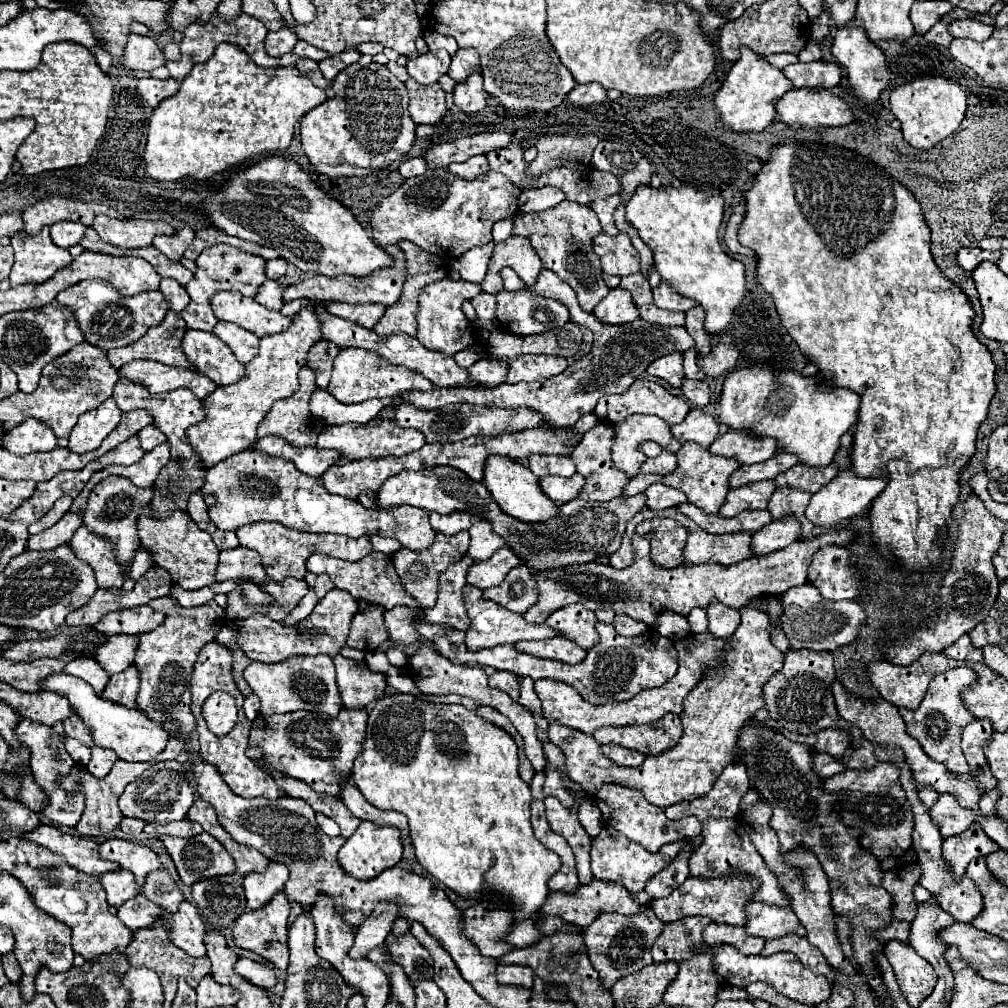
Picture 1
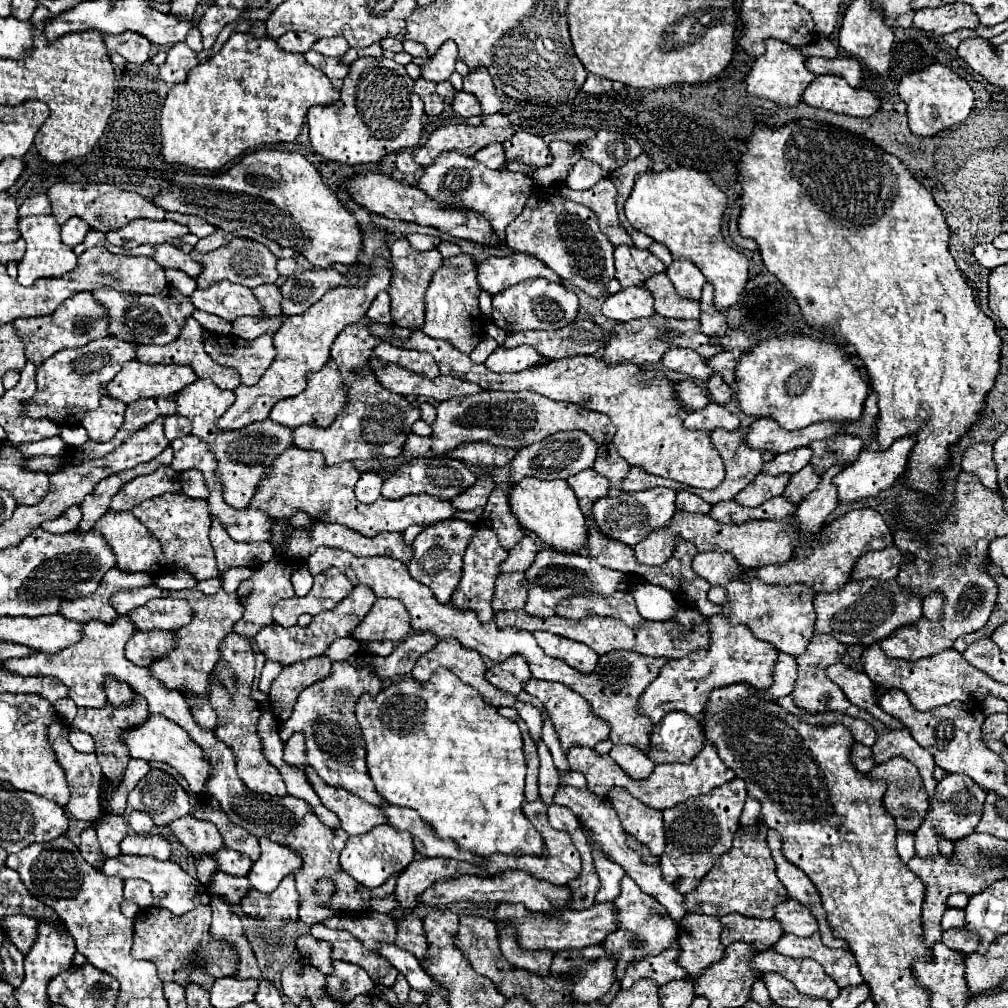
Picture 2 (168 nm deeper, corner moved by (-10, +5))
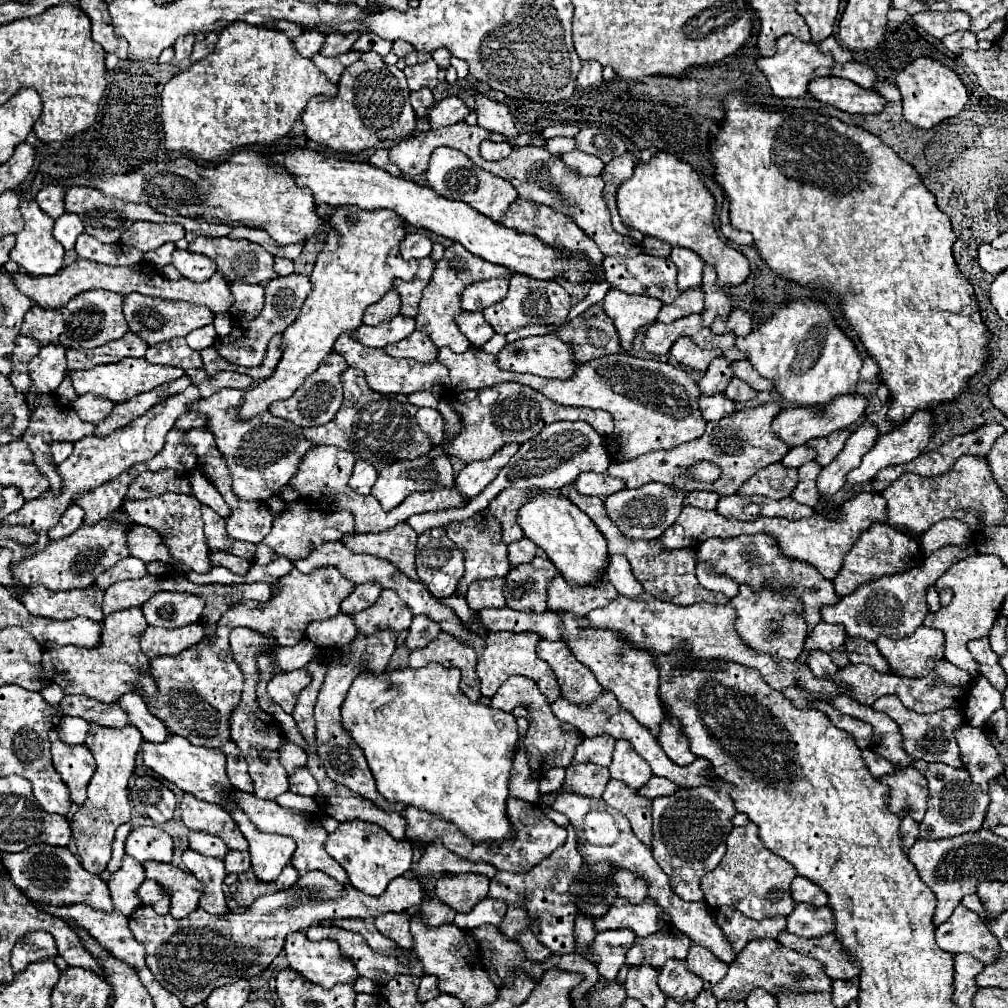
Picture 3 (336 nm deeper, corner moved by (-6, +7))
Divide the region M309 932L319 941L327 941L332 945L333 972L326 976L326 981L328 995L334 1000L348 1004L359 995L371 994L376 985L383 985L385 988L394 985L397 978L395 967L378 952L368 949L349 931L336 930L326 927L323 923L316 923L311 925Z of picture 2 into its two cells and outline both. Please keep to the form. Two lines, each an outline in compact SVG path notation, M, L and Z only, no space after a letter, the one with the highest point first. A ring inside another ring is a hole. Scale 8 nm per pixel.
M323 923L311 925L309 932L319 941L327 941L332 945L331 958L335 961L347 961L366 971L372 982L391 988L397 978L397 970L378 952L368 949L349 931L336 930Z
M347 961L333 962L333 972L326 976L328 995L343 1004L359 995L371 994L375 982L357 965Z

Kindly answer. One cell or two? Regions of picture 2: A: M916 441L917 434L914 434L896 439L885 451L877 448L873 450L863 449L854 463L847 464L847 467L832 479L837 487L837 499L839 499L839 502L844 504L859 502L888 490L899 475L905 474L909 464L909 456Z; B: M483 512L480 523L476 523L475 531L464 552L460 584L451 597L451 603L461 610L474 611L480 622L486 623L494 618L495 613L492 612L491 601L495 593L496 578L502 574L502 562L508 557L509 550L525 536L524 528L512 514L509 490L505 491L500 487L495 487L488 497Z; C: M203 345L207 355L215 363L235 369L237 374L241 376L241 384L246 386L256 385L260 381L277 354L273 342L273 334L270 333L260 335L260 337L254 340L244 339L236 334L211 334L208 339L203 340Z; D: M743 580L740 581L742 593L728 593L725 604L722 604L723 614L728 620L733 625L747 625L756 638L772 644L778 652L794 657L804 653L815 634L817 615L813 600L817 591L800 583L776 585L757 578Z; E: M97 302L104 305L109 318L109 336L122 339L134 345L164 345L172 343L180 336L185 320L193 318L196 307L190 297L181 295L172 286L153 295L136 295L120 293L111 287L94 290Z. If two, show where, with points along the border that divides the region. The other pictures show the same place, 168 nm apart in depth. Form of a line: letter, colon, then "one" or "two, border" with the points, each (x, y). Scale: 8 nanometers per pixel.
A: one
B: two, border (480, 523), (484, 523), (495, 534), (498, 542), (508, 550)
C: one
D: one
E: one

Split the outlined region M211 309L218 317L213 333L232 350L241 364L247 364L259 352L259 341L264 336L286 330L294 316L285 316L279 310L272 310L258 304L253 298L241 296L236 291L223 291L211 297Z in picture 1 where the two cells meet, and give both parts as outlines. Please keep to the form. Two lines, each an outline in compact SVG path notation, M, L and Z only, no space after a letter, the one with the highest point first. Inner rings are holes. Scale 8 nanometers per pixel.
M223 291L211 297L211 309L218 321L242 326L257 338L286 330L294 316L285 316L279 310L272 310L258 304L253 298L241 296L236 291Z
M219 321L213 333L232 350L241 364L247 364L259 352L260 338L248 332L242 326L237 326L231 322Z

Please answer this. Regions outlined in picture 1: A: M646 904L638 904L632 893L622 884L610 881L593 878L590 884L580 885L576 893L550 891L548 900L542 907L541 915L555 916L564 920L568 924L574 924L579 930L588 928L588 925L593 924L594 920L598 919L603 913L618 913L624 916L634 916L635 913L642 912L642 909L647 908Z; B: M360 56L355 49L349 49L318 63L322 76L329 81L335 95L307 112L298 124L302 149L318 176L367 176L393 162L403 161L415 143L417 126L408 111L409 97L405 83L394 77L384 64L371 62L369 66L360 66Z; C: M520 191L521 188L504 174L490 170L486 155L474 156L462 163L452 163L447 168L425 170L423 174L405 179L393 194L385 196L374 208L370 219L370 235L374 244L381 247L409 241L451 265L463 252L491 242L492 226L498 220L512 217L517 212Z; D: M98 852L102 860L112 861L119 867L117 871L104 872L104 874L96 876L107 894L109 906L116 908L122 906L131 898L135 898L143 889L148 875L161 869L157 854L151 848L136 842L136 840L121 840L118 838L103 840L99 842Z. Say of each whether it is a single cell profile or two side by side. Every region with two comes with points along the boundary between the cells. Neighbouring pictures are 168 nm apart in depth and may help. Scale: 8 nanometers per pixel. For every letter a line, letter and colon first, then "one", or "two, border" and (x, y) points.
A: one
B: two, border (357, 63), (351, 63), (344, 67), (331, 83)
C: two, border (446, 169), (464, 179), (472, 179), (481, 173), (489, 171)
D: two, border (119, 869), (128, 870), (134, 876), (140, 890)

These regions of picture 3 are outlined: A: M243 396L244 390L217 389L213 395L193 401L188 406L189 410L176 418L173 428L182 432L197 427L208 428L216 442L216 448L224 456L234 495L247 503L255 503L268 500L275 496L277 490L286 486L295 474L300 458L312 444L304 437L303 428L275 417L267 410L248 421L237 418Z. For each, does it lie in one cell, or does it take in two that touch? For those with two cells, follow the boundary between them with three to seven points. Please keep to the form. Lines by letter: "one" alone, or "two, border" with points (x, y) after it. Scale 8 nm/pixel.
A: two, border (189, 410), (191, 409), (202, 414), (205, 426)

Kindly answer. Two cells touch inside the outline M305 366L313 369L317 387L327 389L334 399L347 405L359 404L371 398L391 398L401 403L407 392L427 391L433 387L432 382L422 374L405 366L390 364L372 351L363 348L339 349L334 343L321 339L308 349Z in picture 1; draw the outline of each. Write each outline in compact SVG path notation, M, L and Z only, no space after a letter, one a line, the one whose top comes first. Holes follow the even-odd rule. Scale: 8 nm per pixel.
M321 339L308 349L305 366L313 369L317 387L327 389L329 386L333 361L338 351L339 348L334 343Z
M363 348L339 349L333 361L331 380L327 387L334 399L342 404L359 404L365 400L391 398L396 403L403 401L404 394L413 390L427 391L433 387L432 382L422 374L409 370L405 366L395 366L380 359L377 354Z

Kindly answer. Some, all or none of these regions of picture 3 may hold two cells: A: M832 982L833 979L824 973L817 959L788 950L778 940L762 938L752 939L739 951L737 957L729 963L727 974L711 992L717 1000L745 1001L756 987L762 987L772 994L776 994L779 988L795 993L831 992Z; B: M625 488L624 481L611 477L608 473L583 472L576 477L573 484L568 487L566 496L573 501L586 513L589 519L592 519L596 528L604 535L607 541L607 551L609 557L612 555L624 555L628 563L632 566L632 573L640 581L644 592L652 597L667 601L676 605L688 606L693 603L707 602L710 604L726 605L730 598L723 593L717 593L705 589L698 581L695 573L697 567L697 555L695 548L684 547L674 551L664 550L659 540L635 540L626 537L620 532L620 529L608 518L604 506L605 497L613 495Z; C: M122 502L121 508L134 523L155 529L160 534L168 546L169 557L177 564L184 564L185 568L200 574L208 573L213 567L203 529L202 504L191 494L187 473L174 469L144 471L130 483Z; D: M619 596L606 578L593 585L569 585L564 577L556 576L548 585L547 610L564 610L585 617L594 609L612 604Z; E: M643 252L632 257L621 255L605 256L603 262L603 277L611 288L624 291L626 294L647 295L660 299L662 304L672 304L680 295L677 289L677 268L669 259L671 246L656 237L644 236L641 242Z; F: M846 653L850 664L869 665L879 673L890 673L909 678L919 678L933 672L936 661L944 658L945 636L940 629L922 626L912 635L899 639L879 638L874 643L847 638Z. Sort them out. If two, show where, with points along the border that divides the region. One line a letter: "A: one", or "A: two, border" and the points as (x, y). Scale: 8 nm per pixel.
A: one
B: two, border (572, 485), (582, 494), (604, 497)
C: two, border (190, 494), (164, 491), (156, 496), (125, 500)
D: one
E: two, border (643, 252), (656, 257), (668, 257)
F: two, border (876, 642), (875, 645), (891, 671)

